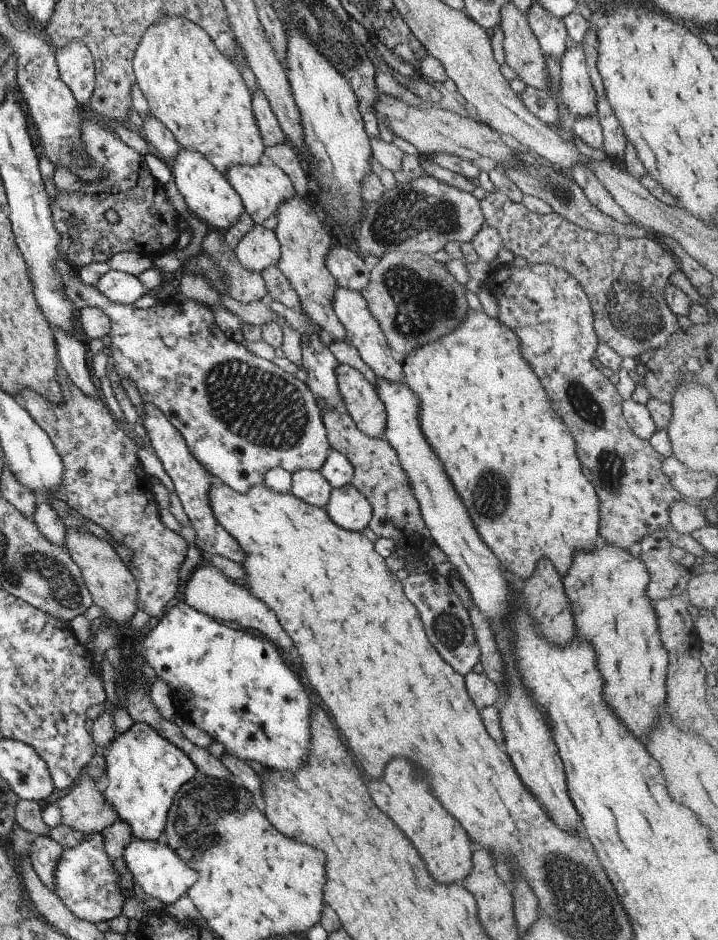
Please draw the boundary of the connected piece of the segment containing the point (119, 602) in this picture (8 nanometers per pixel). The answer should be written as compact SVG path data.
M67 529L64 534L64 546L79 567L81 578L92 598L92 604L103 609L105 624L124 625L129 622L136 607L136 582L129 572L128 566L121 561L113 546L105 539L95 537L85 531Z

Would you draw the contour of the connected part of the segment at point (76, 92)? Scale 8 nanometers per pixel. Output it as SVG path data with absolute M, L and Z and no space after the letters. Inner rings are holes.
M73 39L53 52L61 82L67 85L80 107L82 104L87 107L94 89L94 62L88 48L82 40Z

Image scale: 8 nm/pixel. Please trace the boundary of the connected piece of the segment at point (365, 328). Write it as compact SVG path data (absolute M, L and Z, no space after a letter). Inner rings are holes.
M335 287L332 296L332 307L335 316L339 319L345 331L345 338L354 346L361 360L369 366L376 377L384 378L386 381L399 382L402 378L402 366L397 363L390 354L390 348L386 344L385 337L378 327L377 321L367 308L365 299L359 291Z

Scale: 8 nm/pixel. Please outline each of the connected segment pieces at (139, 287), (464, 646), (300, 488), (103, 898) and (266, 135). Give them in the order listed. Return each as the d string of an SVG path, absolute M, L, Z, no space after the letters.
M108 270L94 287L111 302L131 305L147 290L135 276L121 271Z
M434 571L425 574L409 572L402 580L402 589L409 602L415 604L418 614L423 620L423 628L427 630L427 638L431 646L441 654L441 658L461 676L465 676L477 664L480 652L470 626L468 612L455 596L447 577L441 577Z
M303 469L291 473L291 488L289 493L303 499L310 505L324 508L330 490L332 489L321 476L320 471Z
M101 833L84 834L75 846L62 849L53 878L54 893L74 917L97 924L121 914L125 897L120 891L120 876L104 851Z
M255 87L255 91L252 92L251 98L252 113L255 117L264 148L269 145L282 143L284 140L284 134L280 129L275 115L271 112L265 95L261 93L259 87Z

